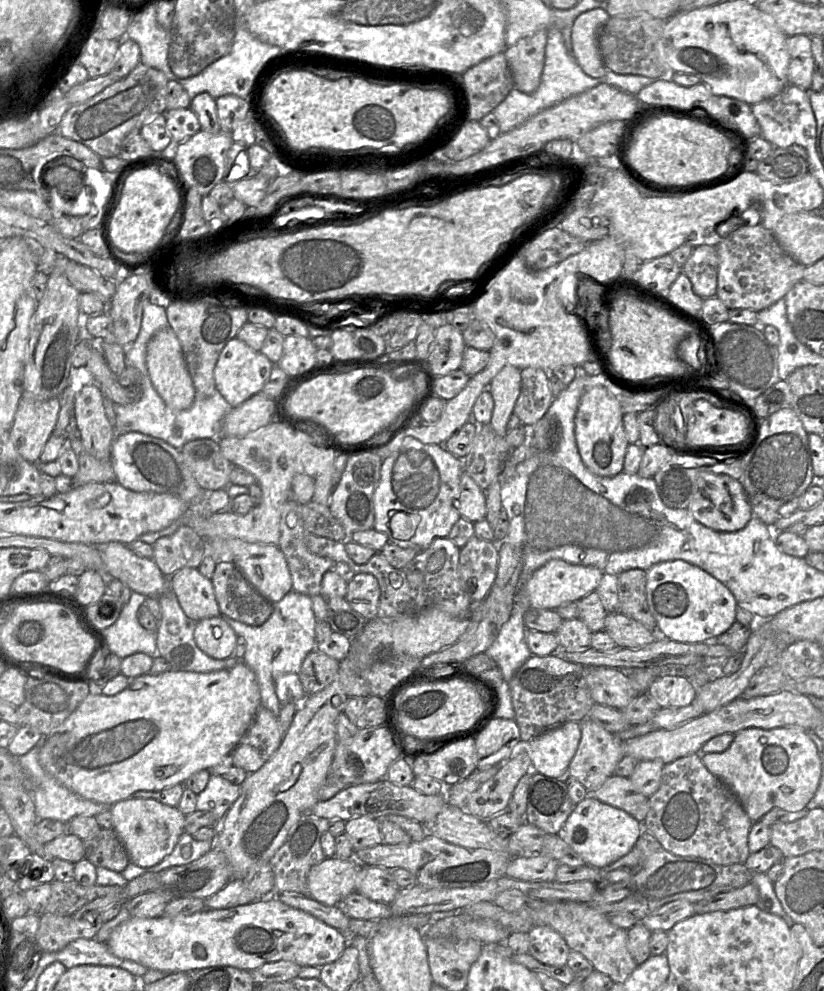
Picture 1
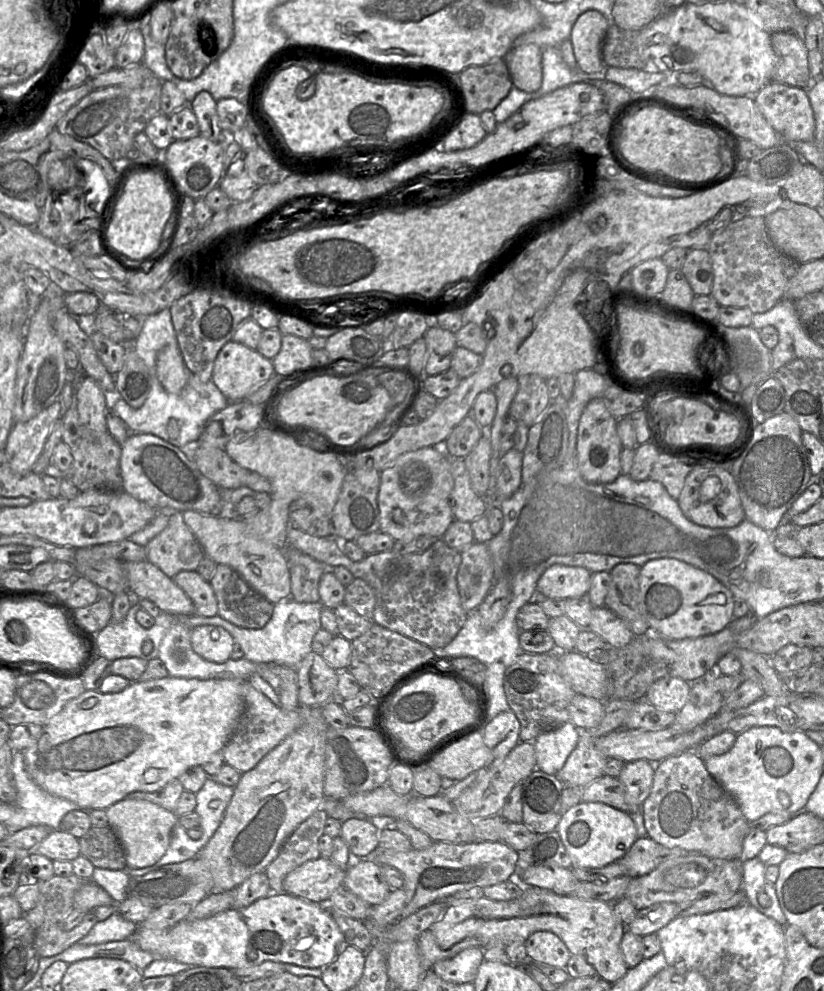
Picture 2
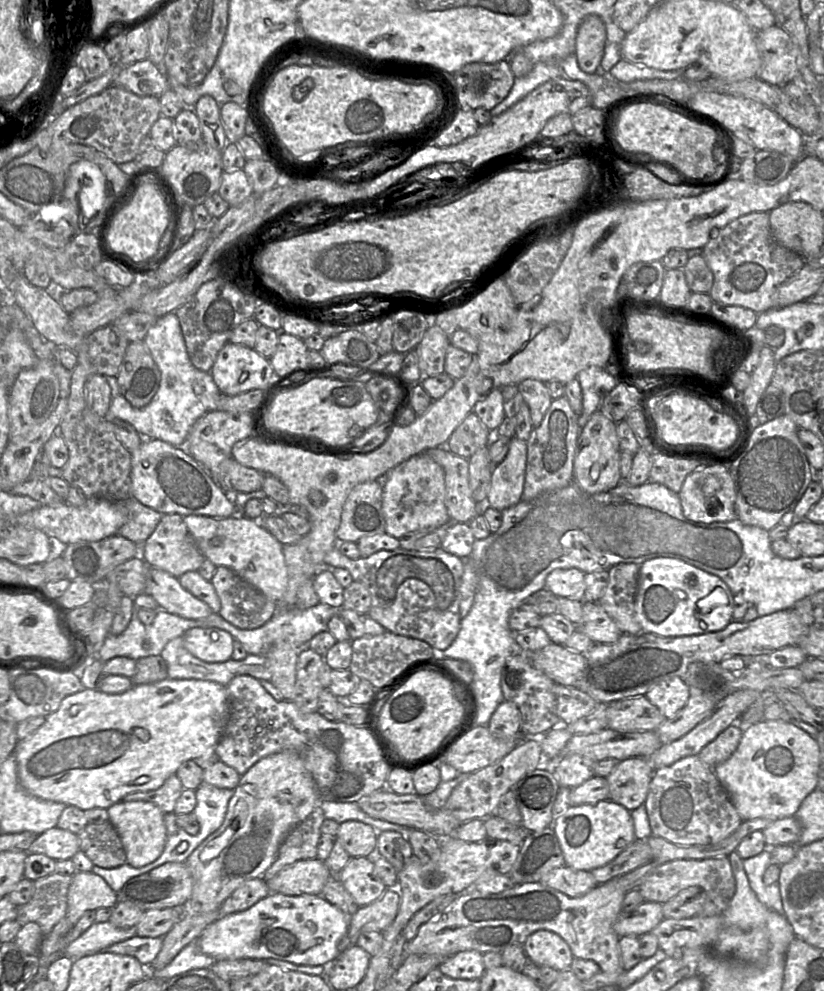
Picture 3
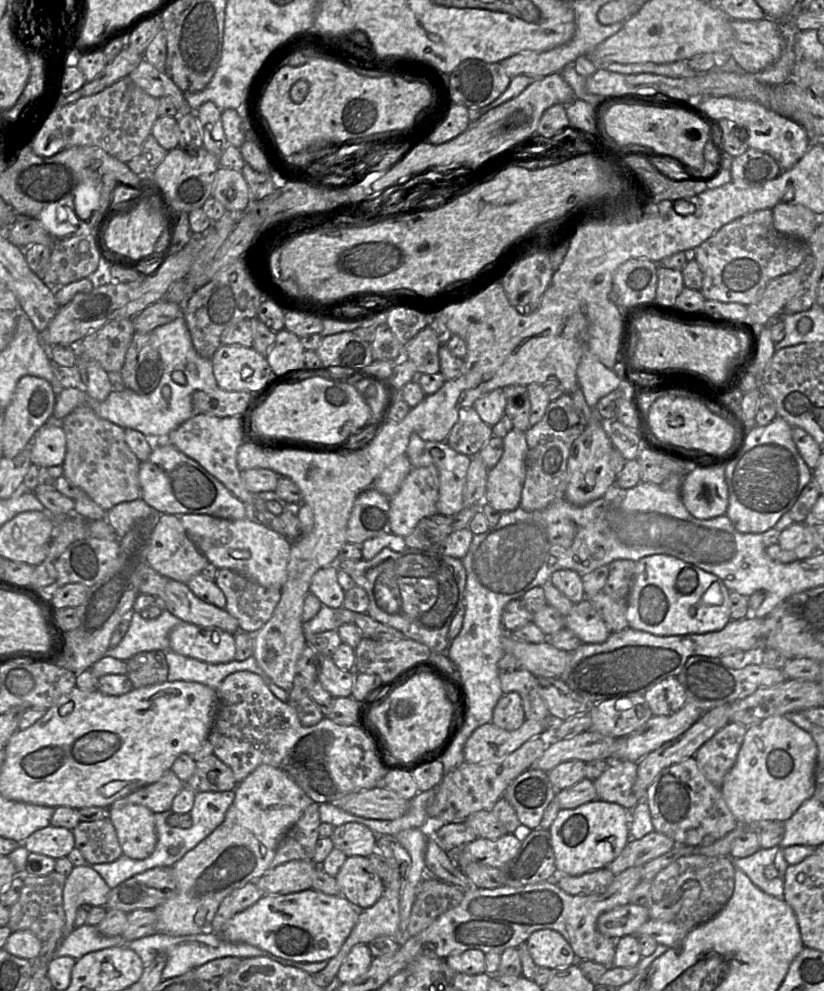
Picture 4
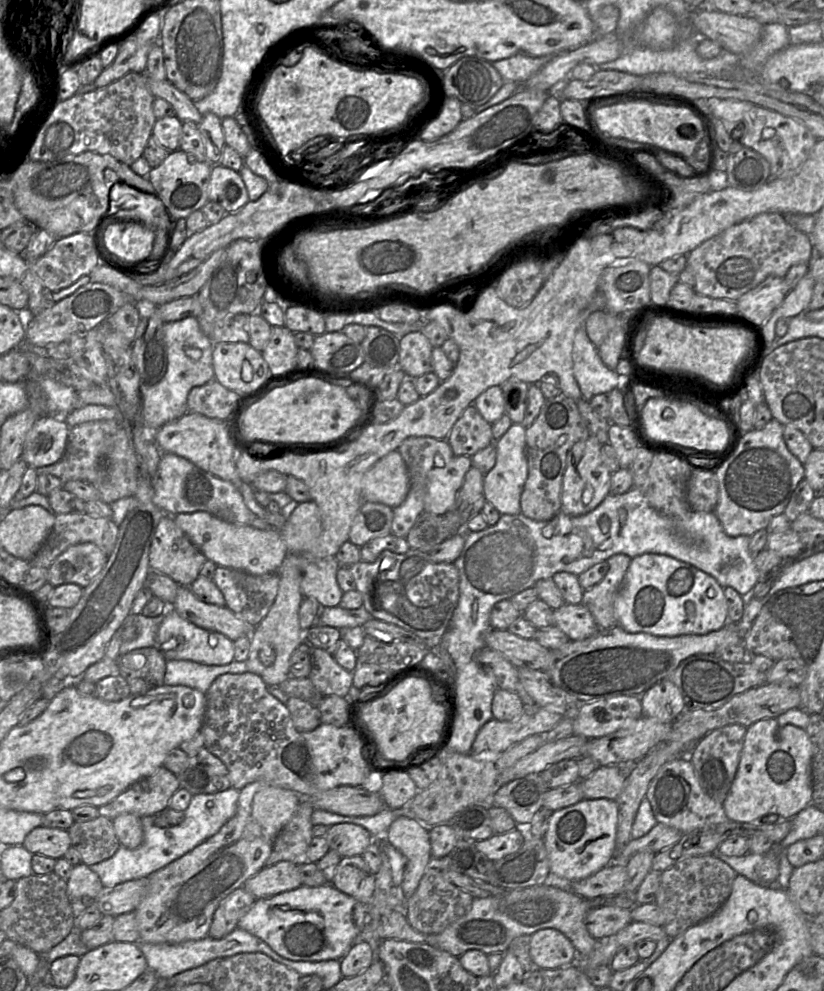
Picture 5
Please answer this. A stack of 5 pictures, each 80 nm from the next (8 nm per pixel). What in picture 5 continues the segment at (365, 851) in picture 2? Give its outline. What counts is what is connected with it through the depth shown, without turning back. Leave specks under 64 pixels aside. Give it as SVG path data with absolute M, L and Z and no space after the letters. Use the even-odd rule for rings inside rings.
M340 823L328 828L326 839L330 850L336 851L342 858L361 856L375 838L363 827L355 824Z

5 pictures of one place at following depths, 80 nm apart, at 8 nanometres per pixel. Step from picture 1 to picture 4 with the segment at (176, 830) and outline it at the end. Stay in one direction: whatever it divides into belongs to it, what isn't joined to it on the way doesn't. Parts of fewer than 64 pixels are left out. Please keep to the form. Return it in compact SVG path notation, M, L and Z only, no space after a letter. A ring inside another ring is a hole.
M139 804L107 810L123 854L136 860L149 857L157 843L154 813Z

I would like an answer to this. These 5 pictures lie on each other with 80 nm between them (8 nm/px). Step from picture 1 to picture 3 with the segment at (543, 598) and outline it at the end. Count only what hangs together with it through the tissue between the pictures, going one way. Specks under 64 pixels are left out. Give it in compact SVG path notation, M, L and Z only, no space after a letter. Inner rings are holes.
M576 568L555 569L546 577L545 588L557 597L584 601L585 573Z

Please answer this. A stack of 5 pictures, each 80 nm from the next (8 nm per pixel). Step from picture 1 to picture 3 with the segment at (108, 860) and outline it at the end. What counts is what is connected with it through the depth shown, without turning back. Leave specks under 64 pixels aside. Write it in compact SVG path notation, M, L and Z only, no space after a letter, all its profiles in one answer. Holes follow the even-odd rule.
M109 822L99 824L88 823L76 834L80 842L80 850L101 868L116 868L126 863L126 853L121 839Z

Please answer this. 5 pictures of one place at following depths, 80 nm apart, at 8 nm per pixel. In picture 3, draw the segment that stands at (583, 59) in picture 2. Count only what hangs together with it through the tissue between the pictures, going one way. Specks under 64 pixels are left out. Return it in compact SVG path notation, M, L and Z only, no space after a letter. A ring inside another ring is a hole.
M597 15L586 16L578 27L575 42L575 56L583 72L596 72L603 57L605 42L604 22Z

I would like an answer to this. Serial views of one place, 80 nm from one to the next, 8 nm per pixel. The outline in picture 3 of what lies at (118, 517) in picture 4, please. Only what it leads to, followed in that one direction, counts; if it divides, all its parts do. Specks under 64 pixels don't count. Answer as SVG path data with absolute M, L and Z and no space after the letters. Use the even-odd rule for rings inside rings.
M131 497L124 503L129 511L129 520L118 530L117 534L142 546L156 529L163 514L140 503Z

